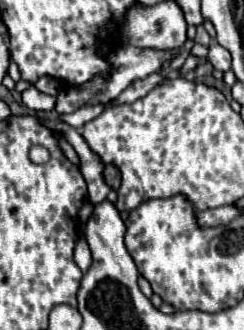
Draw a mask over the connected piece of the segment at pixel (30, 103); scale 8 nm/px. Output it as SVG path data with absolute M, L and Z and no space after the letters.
M30 86L26 92L22 92L22 102L26 108L34 110L34 112L46 112L46 110L54 110L56 106L56 98L38 92L34 86Z

